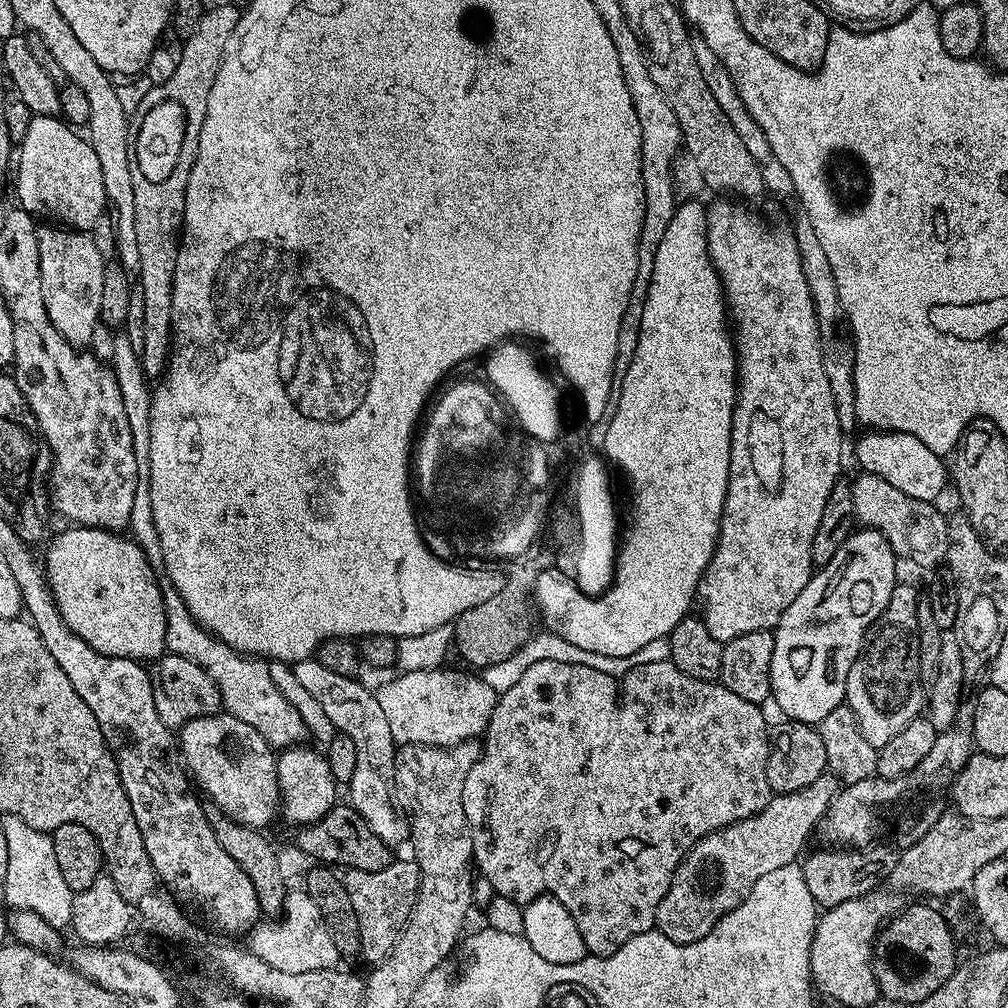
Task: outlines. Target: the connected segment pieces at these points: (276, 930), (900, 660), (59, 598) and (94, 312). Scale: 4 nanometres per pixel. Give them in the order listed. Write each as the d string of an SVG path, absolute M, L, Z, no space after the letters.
M306 890L289 891L288 897L284 899L284 910L279 919L275 922L257 923L247 933L246 939L248 951L262 958L262 962L274 966L274 970L286 970L289 974L335 968L342 960L338 946L334 946L334 938L322 918L322 910L318 910L314 898L310 898Z
M897 583L886 610L868 628L864 649L850 666L846 703L862 730L862 738L877 750L926 708L926 688L918 674L917 599L918 593L910 585Z
M68 526L65 532L54 536L42 559L52 599L66 626L70 626L78 638L94 646L94 650L107 656L141 662L153 662L163 656L166 652L166 606L162 602L158 574L150 566L139 544L127 535L108 532L105 528Z
M67 226L41 227L37 231L38 266L42 274L42 298L46 314L71 346L88 346L94 326L100 322L102 306L102 280L106 265L98 246L94 246L91 235L84 230L73 230Z

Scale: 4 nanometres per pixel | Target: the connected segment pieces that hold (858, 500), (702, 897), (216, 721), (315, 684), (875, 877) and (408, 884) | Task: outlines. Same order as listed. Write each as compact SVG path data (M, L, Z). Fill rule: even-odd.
M866 471L859 473L852 485L852 514L857 525L873 528L886 538L892 553L901 561L913 560L924 568L936 568L947 561L946 530L948 516L936 509L935 503L910 498L910 494L902 494L902 490L890 486L886 478L878 478L878 474Z
M831 774L819 776L813 784L802 790L773 795L767 806L758 814L727 824L726 827L706 834L701 840L694 842L692 849L676 867L676 873L662 902L658 902L655 931L661 932L675 944L693 944L706 938L706 934L714 930L717 922L726 914L730 914L730 910L737 908L750 894L750 890L754 890L754 882L758 882L758 878L797 863L798 857L805 851L803 848L808 835L812 836L817 831L817 824L827 814L828 807L837 793L838 781L835 776Z
M223 710L216 712L215 715L196 717L178 729L178 752L191 783L197 789L200 787L208 795L207 799L217 804L230 818L234 818L240 824L261 830L267 829L267 824L275 816L277 819L278 809L281 807L276 769L277 753L272 745L266 742L266 738L262 738L262 734L254 730L254 726L246 726L246 722L234 718Z
M313 657L297 661L292 669L300 685L319 702L337 733L350 738L354 745L354 775L348 785L350 806L367 822L378 838L382 838L390 846L397 846L402 841L405 843L410 836L410 822L397 802L393 782L397 745L375 691L358 682L357 677L329 670Z
M879 846L865 847L863 850L824 850L813 856L805 855L802 860L806 886L821 909L842 906L842 902L850 902L850 898L865 896L867 892L875 892L880 884L889 879L896 865L897 853Z
M397 859L390 866L373 872L351 869L344 880L350 902L354 902L354 910L358 914L360 956L368 959L369 965L375 966L384 959L386 950L392 947L393 937L407 924L408 915L416 905L418 869L415 859L407 859Z

